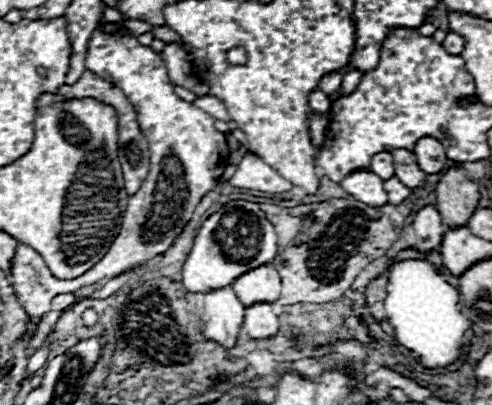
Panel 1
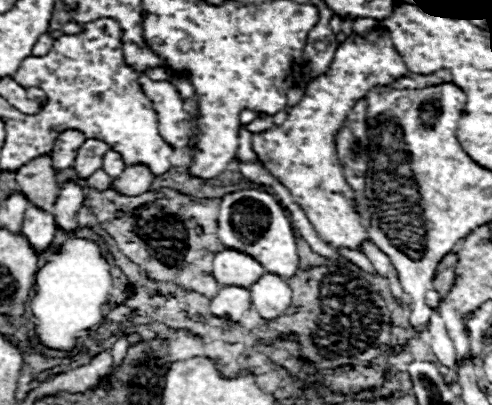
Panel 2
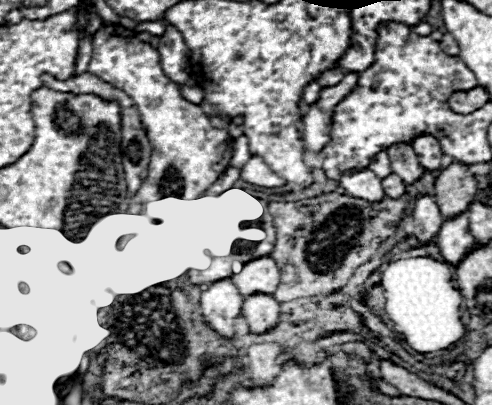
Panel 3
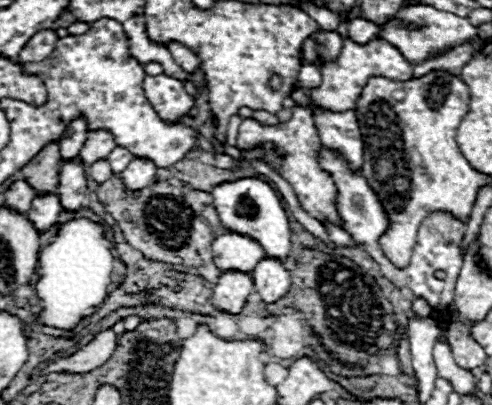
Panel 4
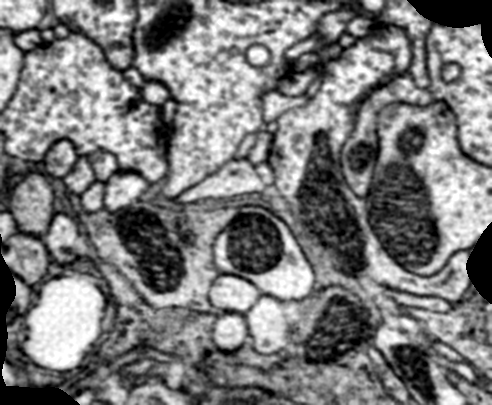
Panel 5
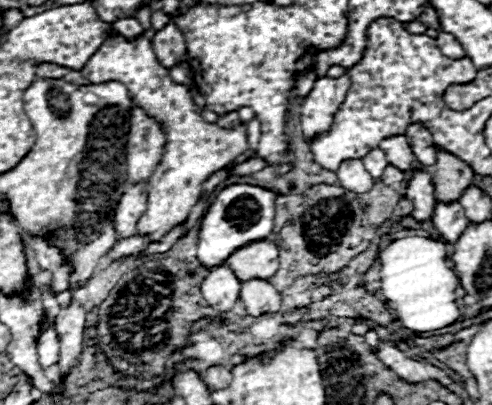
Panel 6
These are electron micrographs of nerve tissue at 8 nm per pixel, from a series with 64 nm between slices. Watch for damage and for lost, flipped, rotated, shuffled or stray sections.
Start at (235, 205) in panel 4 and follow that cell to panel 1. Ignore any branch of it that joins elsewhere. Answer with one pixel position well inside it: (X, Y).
(237, 237)

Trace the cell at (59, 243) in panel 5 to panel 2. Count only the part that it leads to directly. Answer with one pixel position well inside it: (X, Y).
(71, 197)

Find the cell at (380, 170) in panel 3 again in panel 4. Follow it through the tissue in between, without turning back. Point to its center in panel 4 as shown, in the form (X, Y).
(119, 160)

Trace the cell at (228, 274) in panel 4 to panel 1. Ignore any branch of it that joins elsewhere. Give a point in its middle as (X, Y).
(260, 322)

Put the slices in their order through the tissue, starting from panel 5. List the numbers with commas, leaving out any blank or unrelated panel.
5, 1, 3, 2, 6, 4

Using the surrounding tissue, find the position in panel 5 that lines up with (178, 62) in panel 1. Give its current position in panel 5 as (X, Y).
(313, 62)

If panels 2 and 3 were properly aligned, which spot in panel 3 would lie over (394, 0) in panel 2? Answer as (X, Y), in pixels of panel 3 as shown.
(97, 0)

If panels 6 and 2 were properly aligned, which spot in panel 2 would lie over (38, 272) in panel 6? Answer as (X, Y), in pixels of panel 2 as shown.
(453, 272)

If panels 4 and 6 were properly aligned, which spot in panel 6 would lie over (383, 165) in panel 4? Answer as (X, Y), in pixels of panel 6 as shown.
(108, 165)

